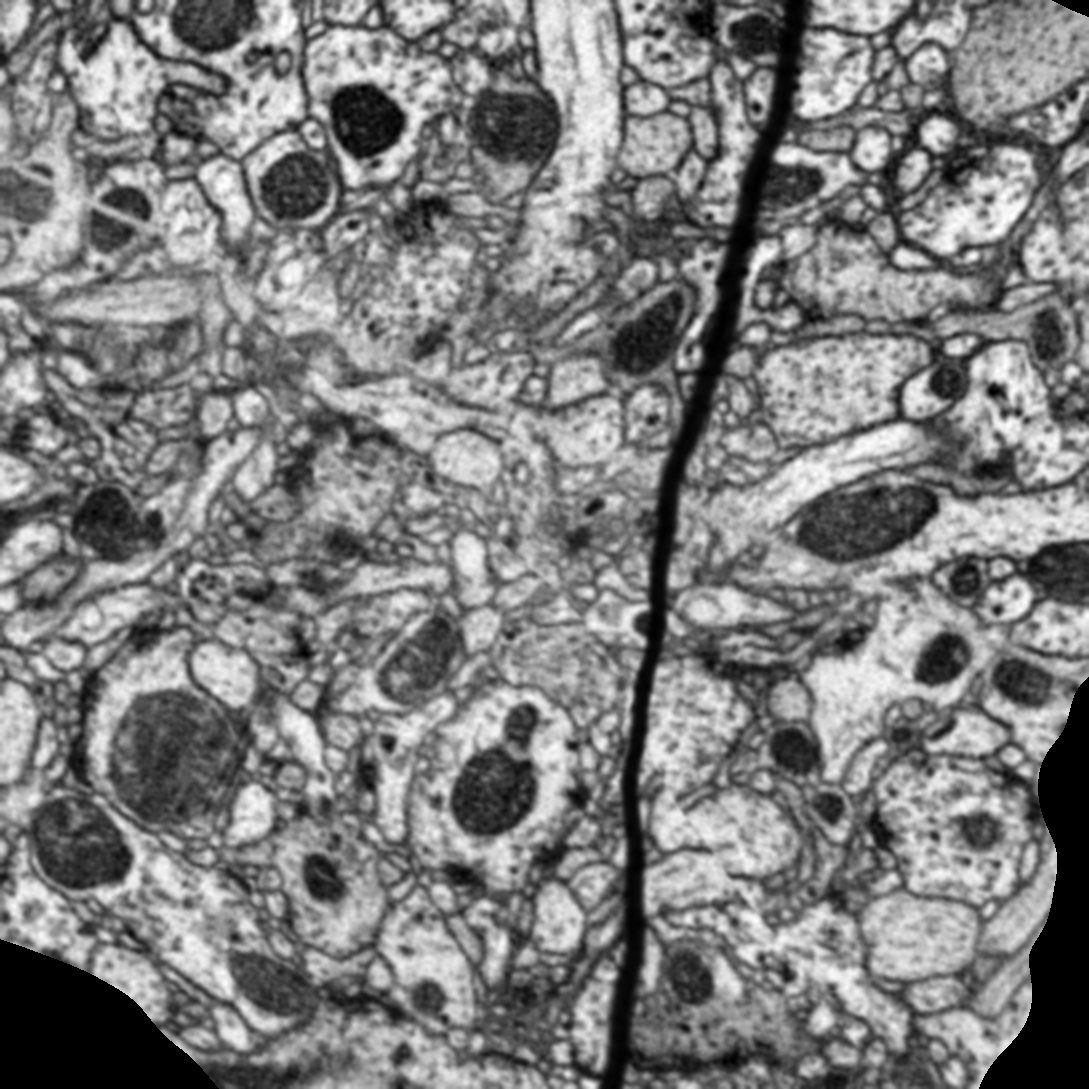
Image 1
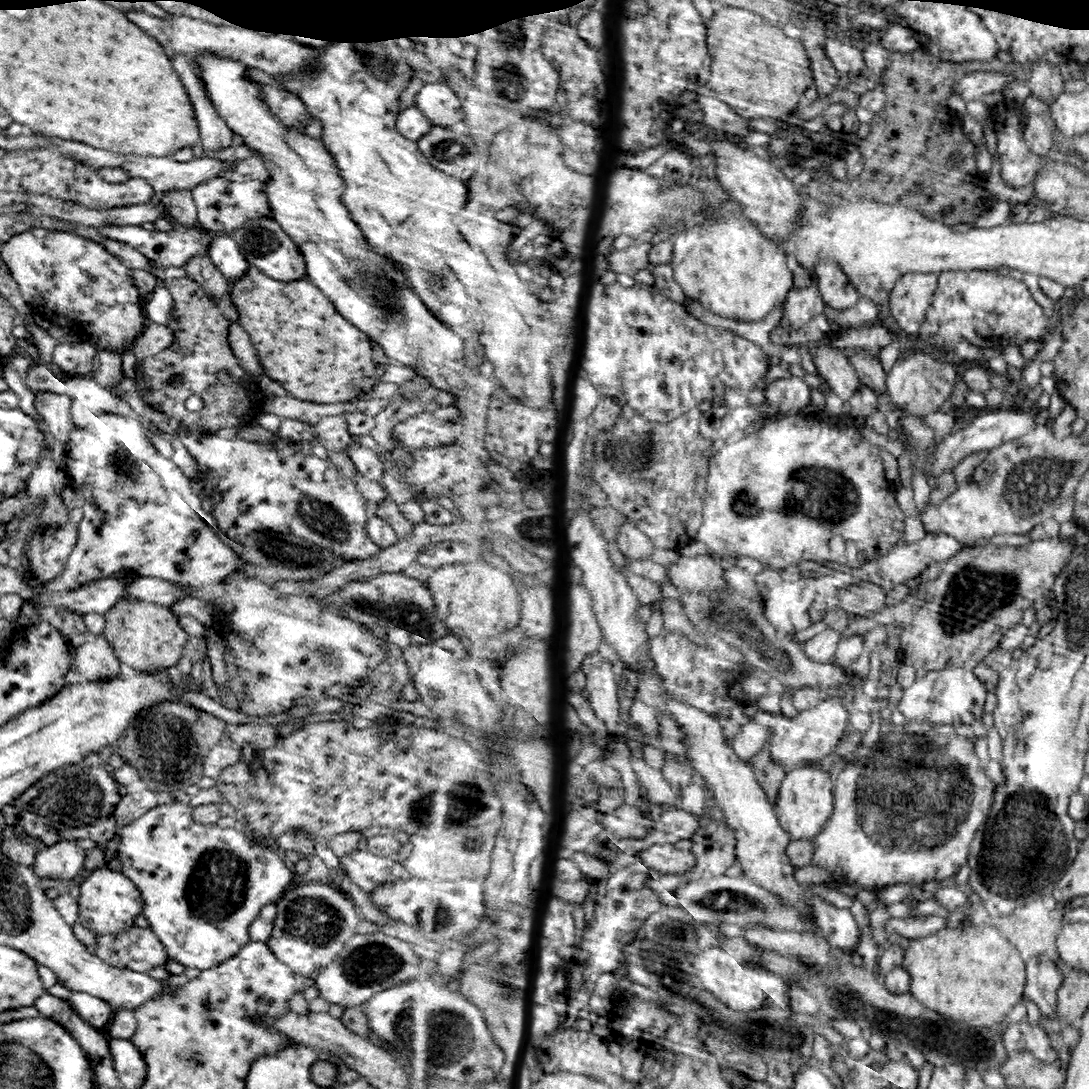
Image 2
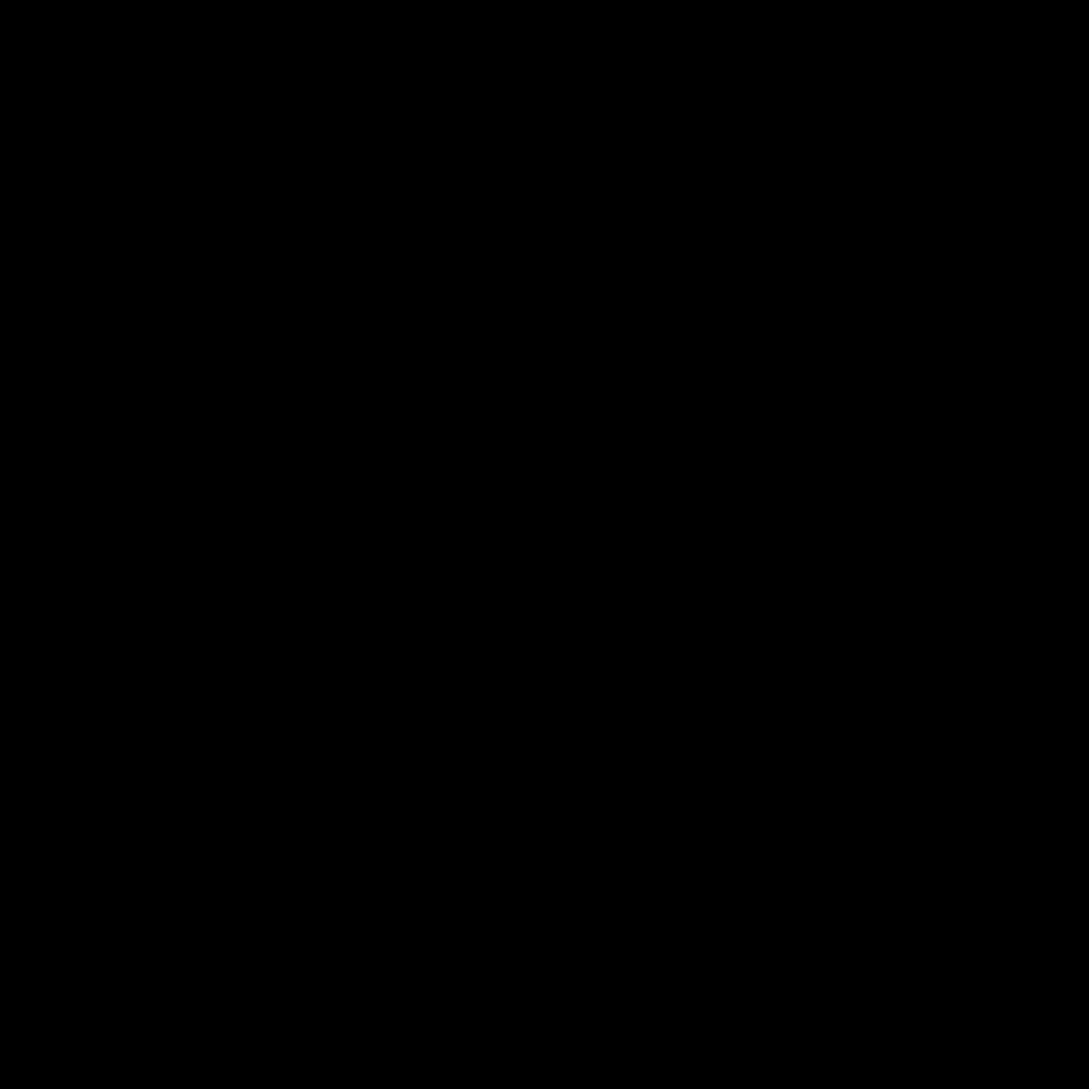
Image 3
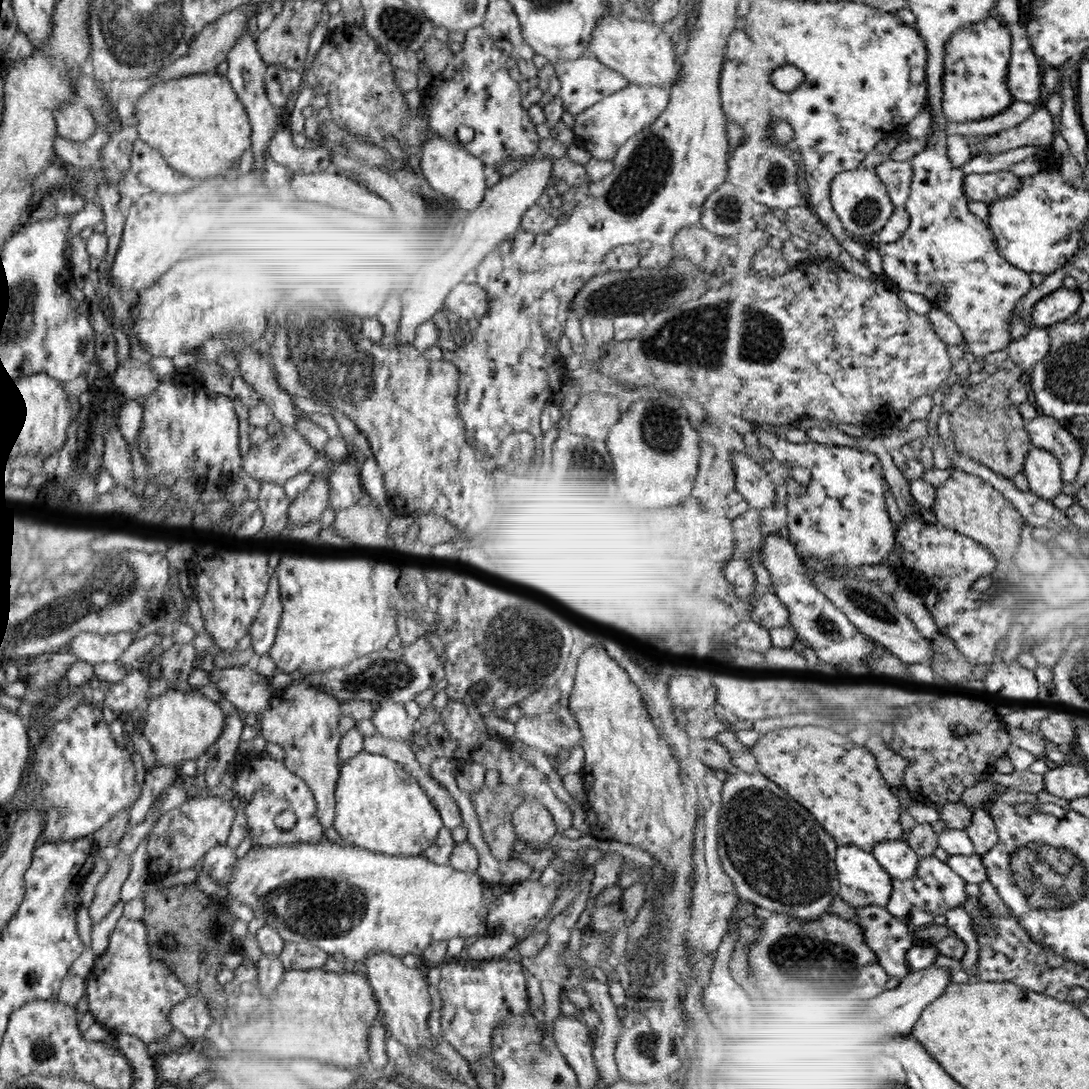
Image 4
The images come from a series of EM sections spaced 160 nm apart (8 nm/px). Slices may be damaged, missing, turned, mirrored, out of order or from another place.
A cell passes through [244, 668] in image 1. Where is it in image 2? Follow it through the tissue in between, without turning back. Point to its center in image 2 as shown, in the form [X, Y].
[805, 803]

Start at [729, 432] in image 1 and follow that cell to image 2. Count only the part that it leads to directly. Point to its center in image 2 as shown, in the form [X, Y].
[397, 409]

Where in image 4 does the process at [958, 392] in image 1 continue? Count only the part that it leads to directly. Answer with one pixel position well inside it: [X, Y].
[863, 881]

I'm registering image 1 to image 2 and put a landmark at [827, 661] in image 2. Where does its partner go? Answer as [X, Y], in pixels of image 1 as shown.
[330, 741]

